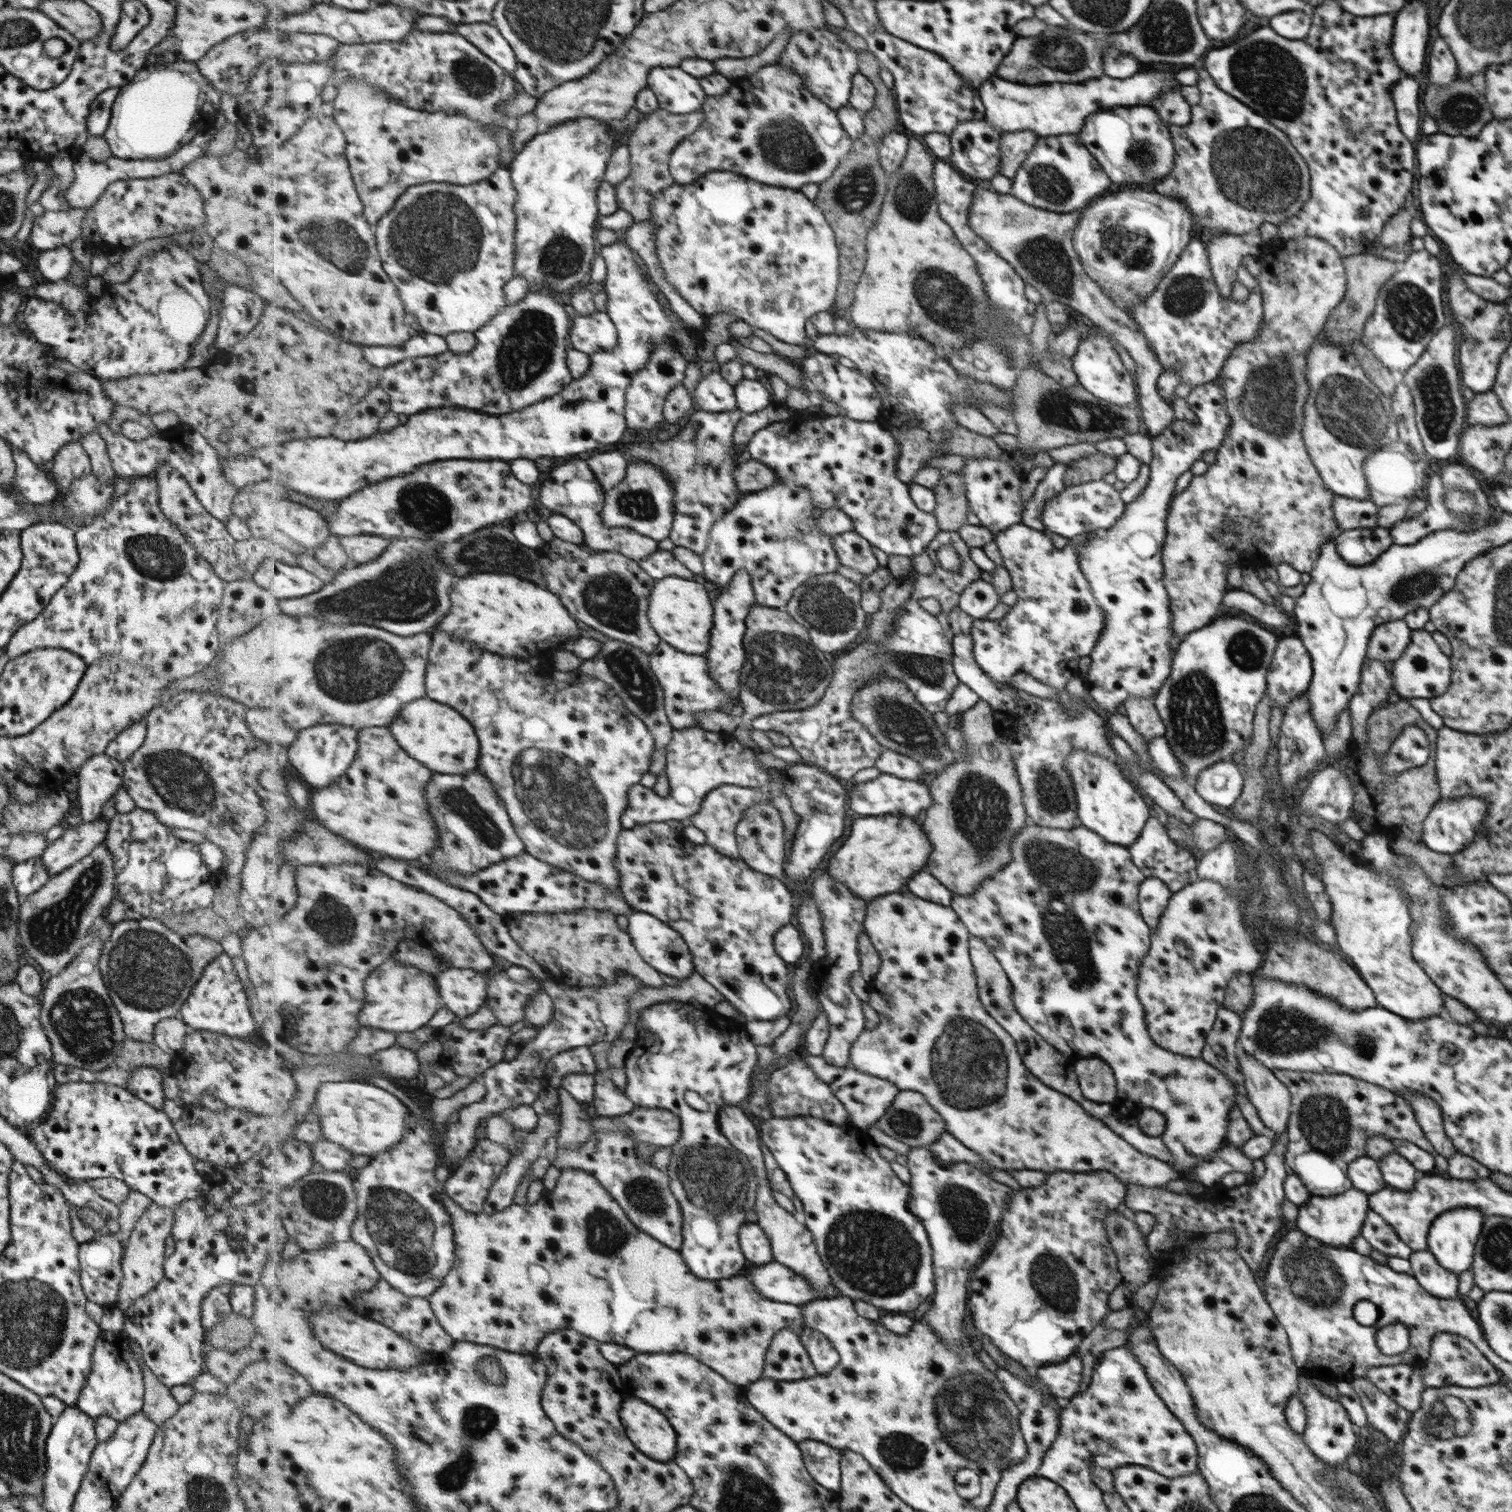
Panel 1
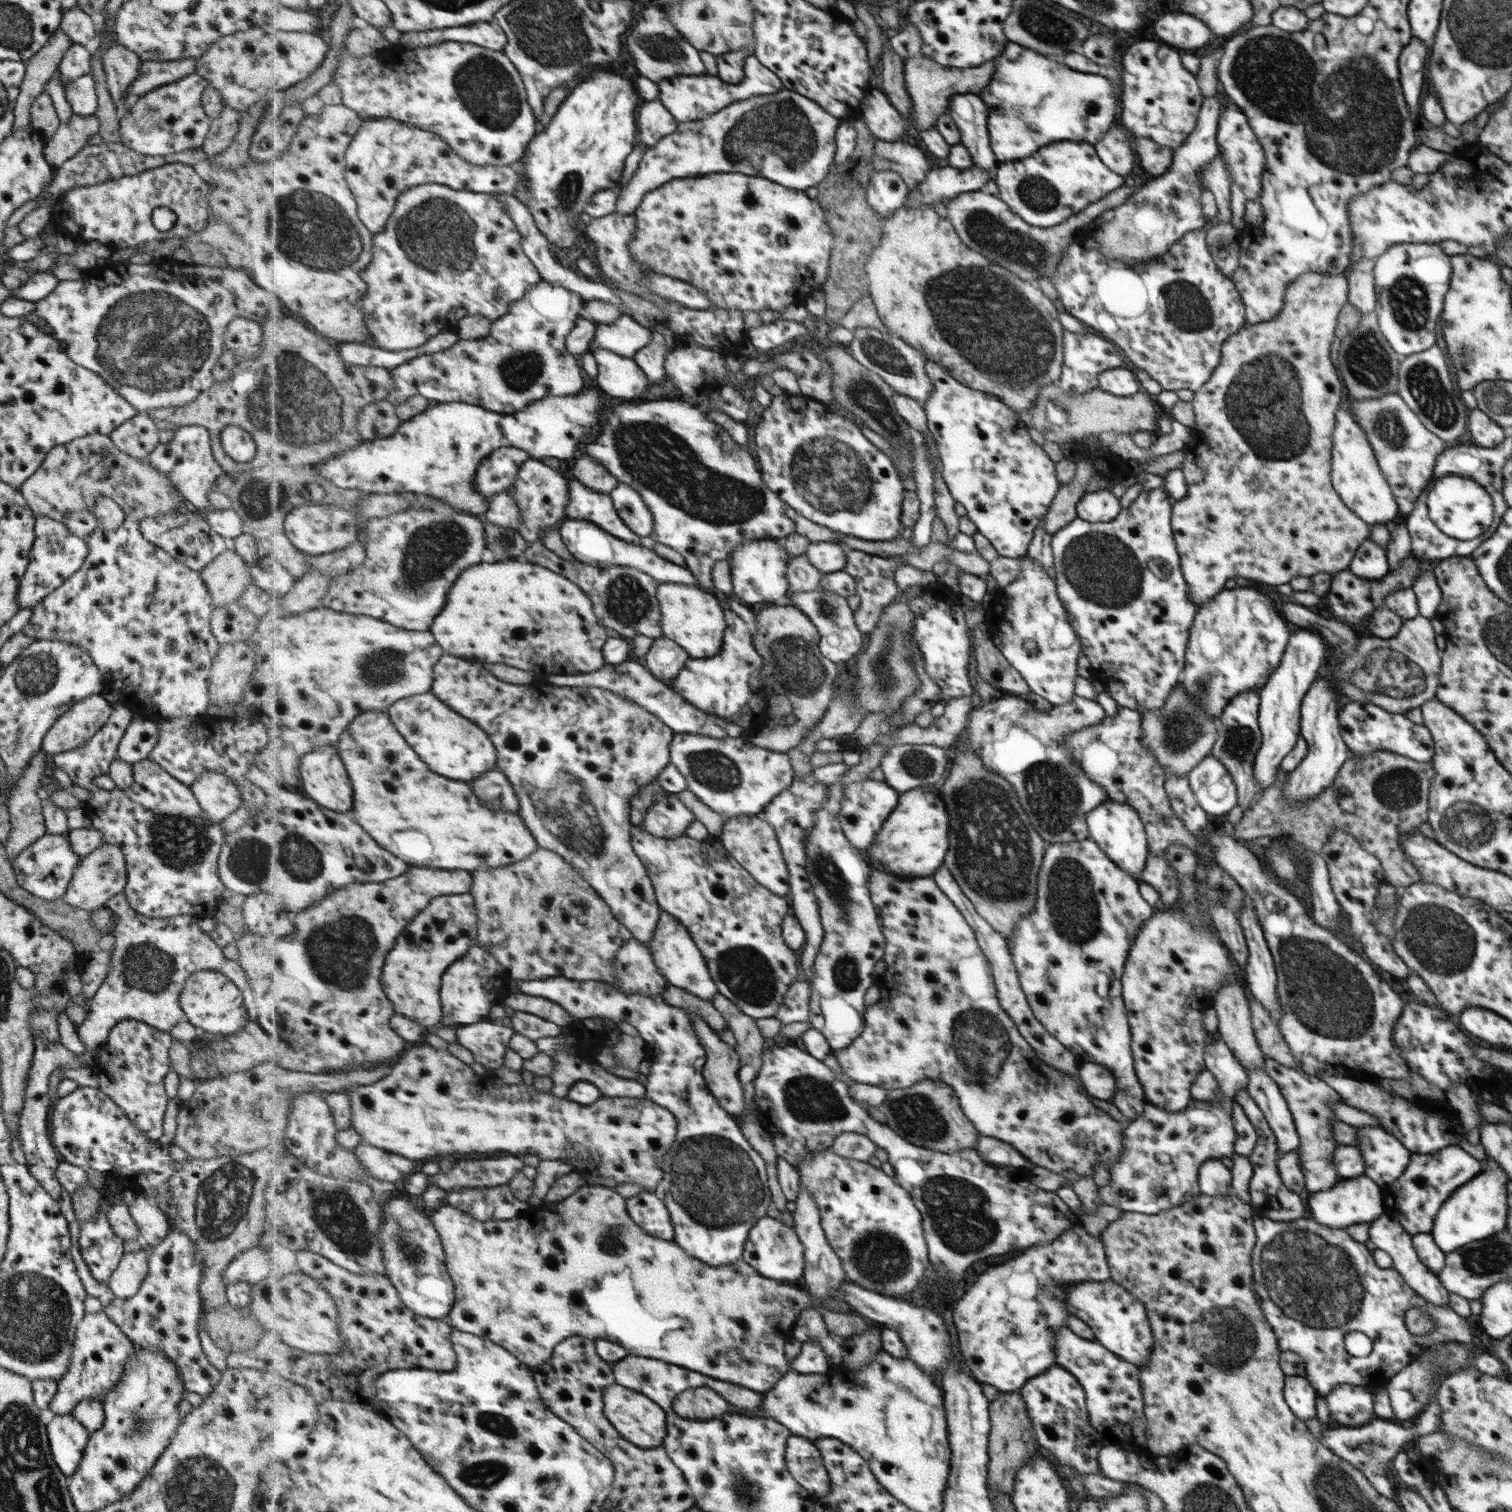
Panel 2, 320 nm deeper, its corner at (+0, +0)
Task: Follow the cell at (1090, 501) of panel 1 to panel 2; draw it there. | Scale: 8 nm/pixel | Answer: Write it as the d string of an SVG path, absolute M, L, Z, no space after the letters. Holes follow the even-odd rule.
M1109 489L1088 492L1076 502L1075 516L1092 523L1109 523L1120 515L1119 502Z

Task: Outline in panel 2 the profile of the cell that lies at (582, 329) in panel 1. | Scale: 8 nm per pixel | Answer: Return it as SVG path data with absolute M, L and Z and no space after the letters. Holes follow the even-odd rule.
M623 314L613 324L598 324L593 342L609 348L622 357L633 359L633 355L653 342L653 328L641 326L631 316Z

